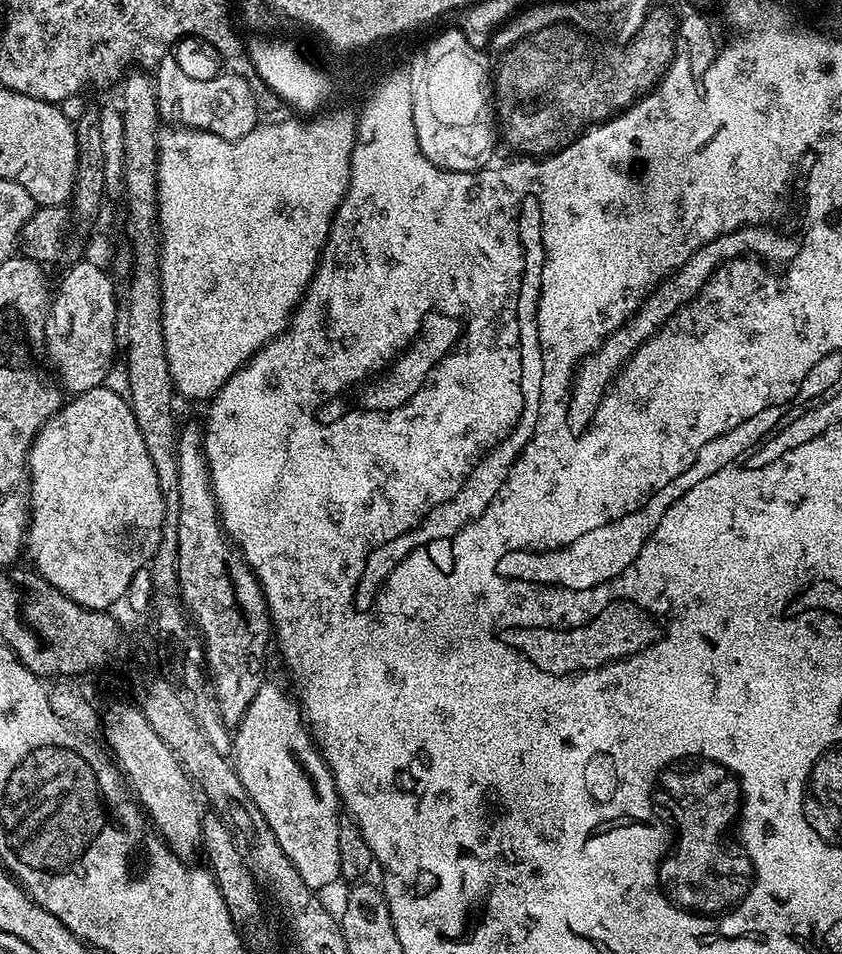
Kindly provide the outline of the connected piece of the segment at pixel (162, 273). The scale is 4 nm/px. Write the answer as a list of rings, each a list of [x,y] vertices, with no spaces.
[[[336,108],[333,112],[324,110],[315,118],[296,118],[298,120],[276,120],[273,124],[257,123],[244,137],[237,140],[220,138],[217,134],[177,130],[161,131],[158,136],[156,153],[156,198],[158,201],[158,237],[160,258],[158,275],[160,277],[160,315],[163,317],[164,350],[168,360],[168,370],[172,375],[172,387],[188,400],[211,401],[216,392],[249,360],[258,349],[280,335],[288,326],[297,304],[304,296],[304,290],[316,273],[320,253],[328,240],[328,230],[334,214],[348,189],[352,151],[356,145],[357,113]]]

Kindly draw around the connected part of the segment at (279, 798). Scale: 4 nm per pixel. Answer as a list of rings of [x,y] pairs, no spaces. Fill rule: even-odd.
[[[261,683],[258,694],[254,694],[254,702],[250,702],[242,722],[235,725],[234,735],[231,737],[231,751],[236,754],[234,765],[238,778],[246,788],[246,794],[263,814],[266,824],[278,840],[278,845],[302,876],[305,886],[317,890],[328,882],[341,879],[338,834],[342,820],[340,816],[336,817],[336,808],[338,812],[341,803],[340,797],[336,795],[332,771],[328,769],[328,764],[312,739],[311,731],[302,723],[300,705],[289,693],[288,696],[276,684]]]

